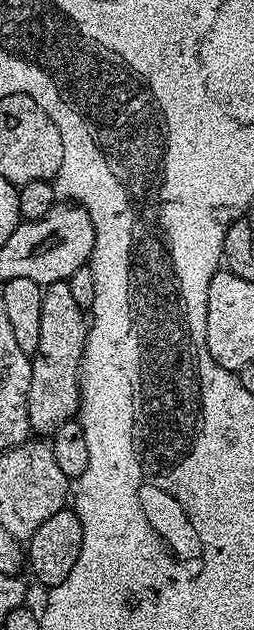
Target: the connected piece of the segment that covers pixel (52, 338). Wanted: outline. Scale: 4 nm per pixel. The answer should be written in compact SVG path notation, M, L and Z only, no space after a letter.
M69 281L54 282L43 289L40 344L32 356L32 380L28 388L28 420L35 435L53 435L60 424L71 421L77 415L78 406L82 402L78 376L82 368L87 329L87 315L84 308L76 304Z

